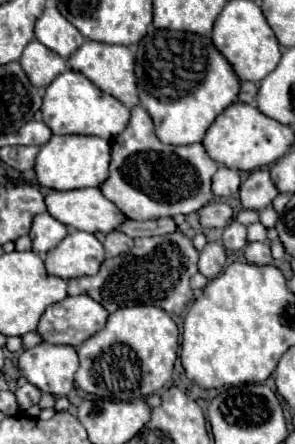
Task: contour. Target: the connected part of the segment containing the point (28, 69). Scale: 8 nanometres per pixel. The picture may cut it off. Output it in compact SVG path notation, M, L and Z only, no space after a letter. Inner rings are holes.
M32 40L20 58L22 70L28 74L30 82L38 88L46 88L58 74L68 70L68 64L54 50L46 48L38 40Z

